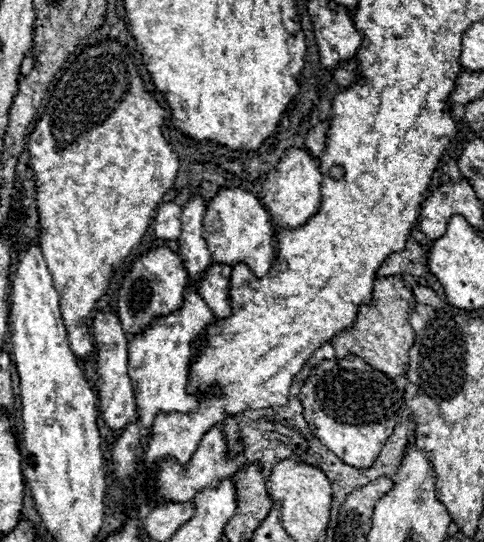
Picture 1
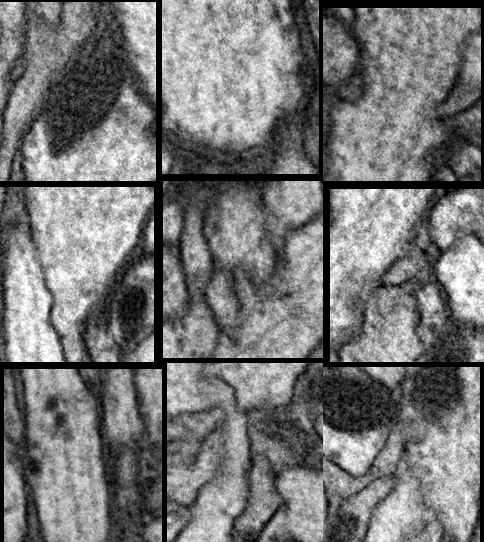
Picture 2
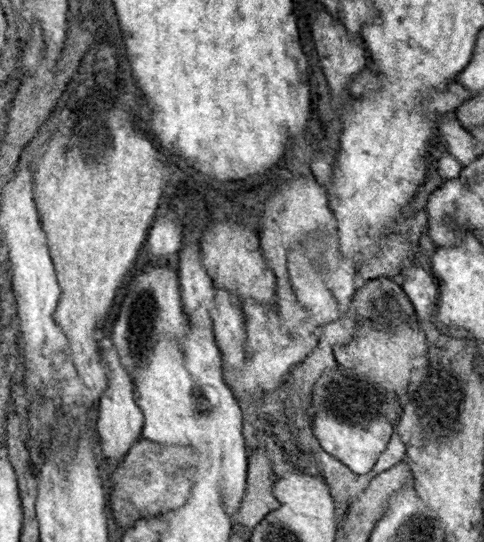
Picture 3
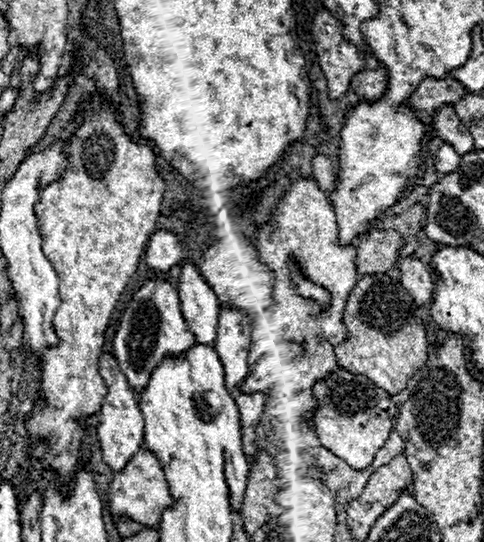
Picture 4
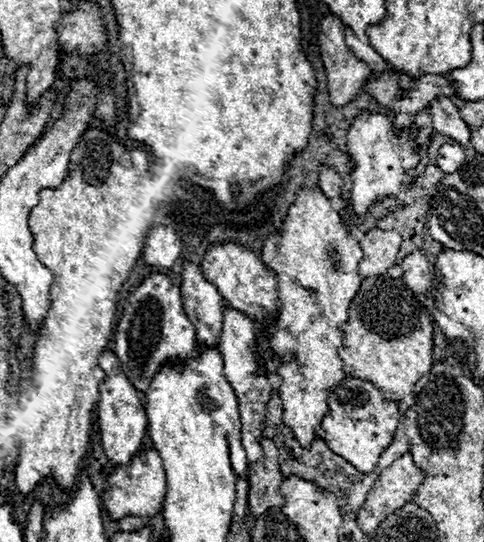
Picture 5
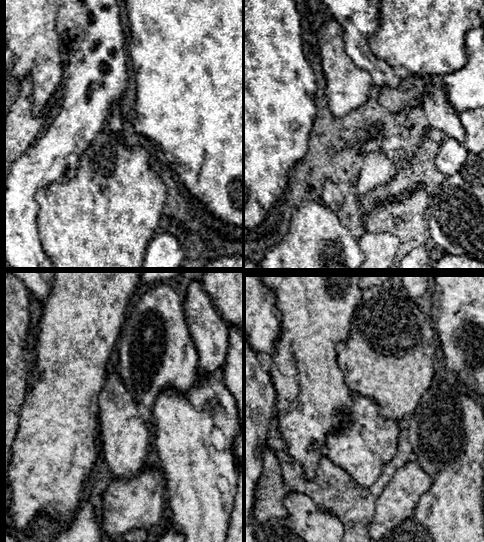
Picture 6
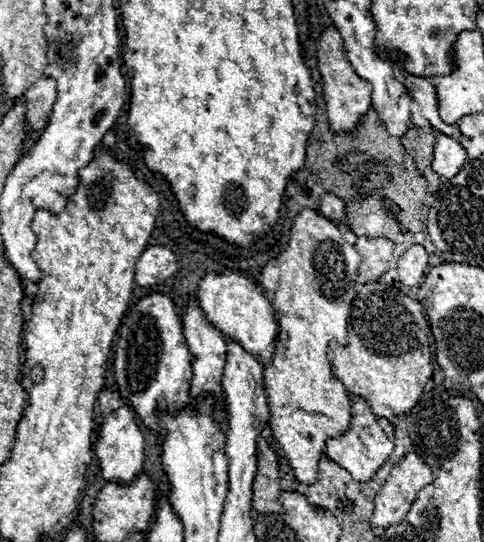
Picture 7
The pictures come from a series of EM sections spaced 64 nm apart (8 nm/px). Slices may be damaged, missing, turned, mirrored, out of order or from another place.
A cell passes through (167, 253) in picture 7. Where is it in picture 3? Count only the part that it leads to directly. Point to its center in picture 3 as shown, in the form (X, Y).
(166, 237)

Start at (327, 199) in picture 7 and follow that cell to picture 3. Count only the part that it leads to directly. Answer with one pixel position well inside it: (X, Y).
(321, 168)

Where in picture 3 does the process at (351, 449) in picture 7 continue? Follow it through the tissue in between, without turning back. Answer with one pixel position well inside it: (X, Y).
(354, 418)

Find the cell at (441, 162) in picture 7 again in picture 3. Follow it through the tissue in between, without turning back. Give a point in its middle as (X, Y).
(448, 169)

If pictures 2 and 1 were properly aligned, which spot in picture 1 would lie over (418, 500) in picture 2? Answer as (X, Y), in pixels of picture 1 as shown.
(423, 495)

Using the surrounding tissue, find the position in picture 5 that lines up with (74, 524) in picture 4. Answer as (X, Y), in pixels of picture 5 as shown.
(76, 514)

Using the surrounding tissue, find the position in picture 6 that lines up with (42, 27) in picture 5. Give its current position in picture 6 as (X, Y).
(50, 17)

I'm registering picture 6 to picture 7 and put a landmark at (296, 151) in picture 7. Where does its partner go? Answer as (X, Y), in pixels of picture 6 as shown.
(298, 148)

